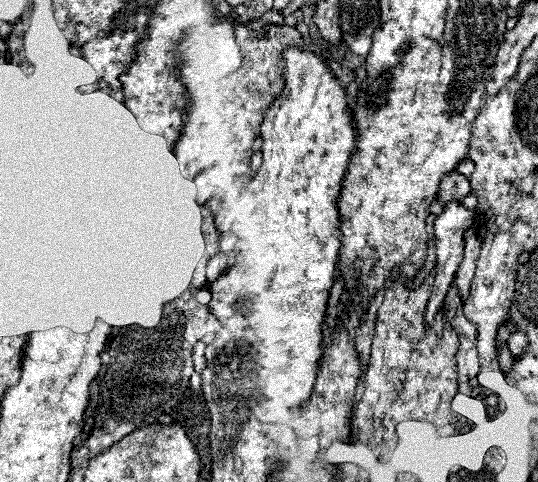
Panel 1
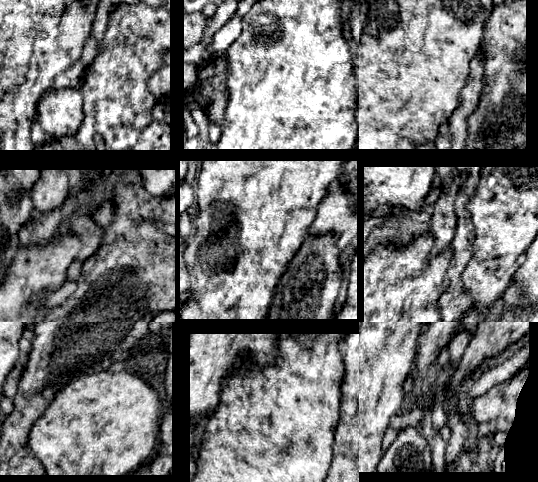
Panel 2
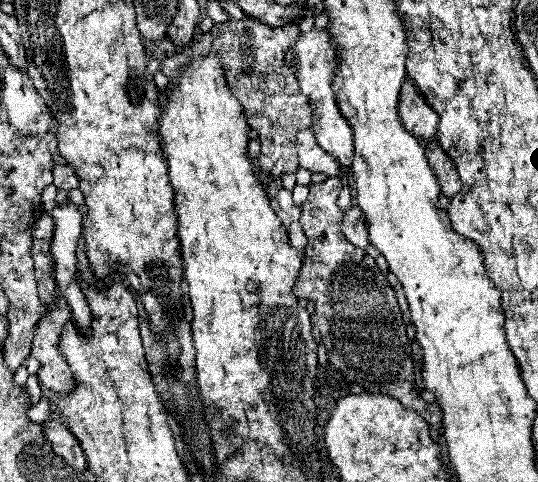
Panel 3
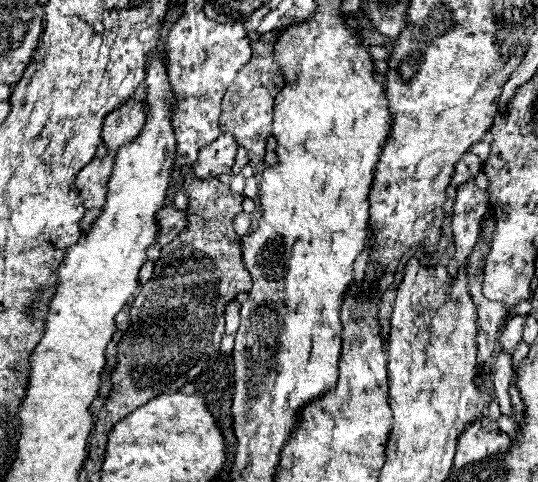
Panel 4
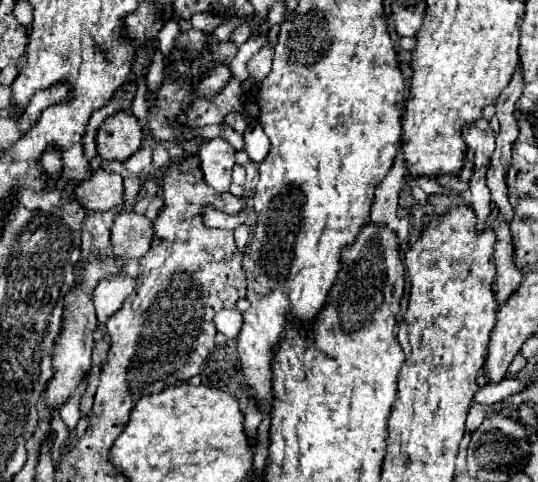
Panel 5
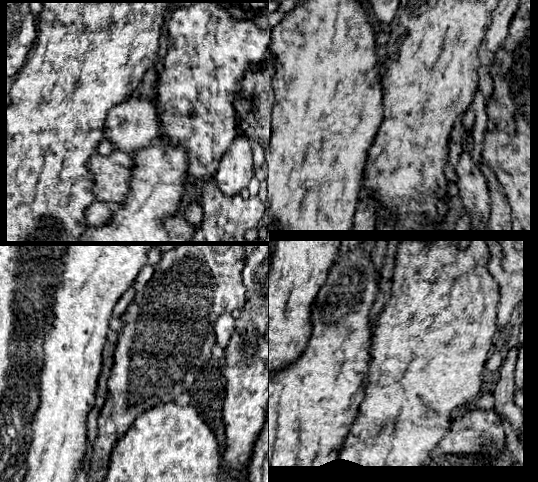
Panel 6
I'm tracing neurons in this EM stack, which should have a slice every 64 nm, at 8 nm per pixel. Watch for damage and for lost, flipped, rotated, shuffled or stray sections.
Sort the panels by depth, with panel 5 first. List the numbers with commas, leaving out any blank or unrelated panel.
5, 2, 6, 4, 1, 3

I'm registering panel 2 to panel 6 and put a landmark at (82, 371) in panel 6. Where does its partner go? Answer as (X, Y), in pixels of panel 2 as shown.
(2, 355)

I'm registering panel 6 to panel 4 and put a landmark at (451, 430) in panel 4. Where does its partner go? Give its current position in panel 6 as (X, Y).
(437, 413)

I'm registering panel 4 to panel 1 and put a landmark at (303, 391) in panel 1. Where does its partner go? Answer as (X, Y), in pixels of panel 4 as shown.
(334, 382)

